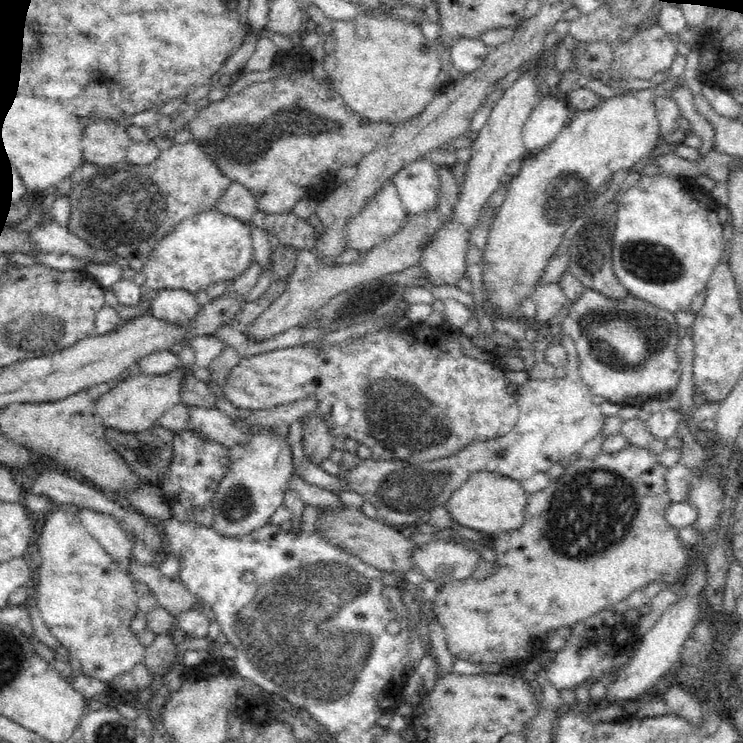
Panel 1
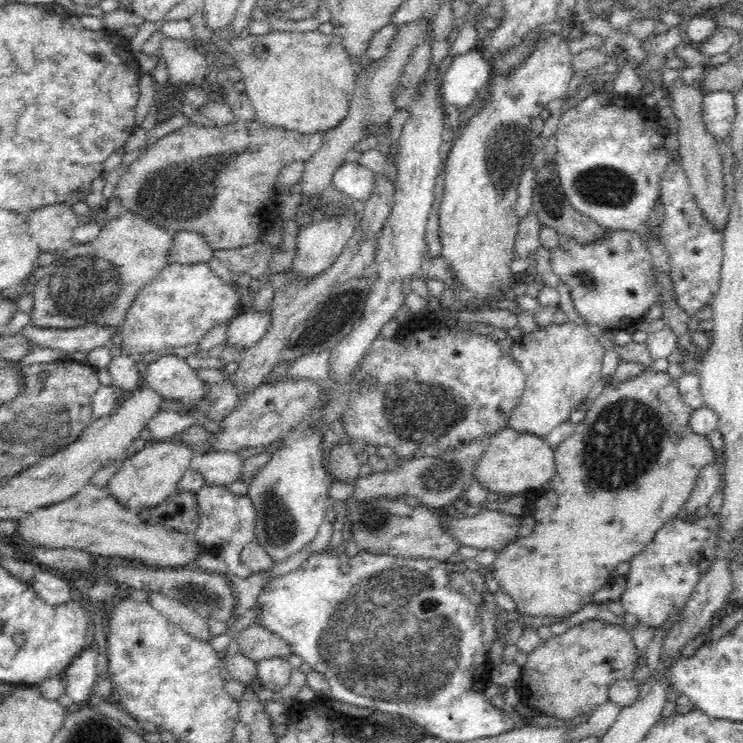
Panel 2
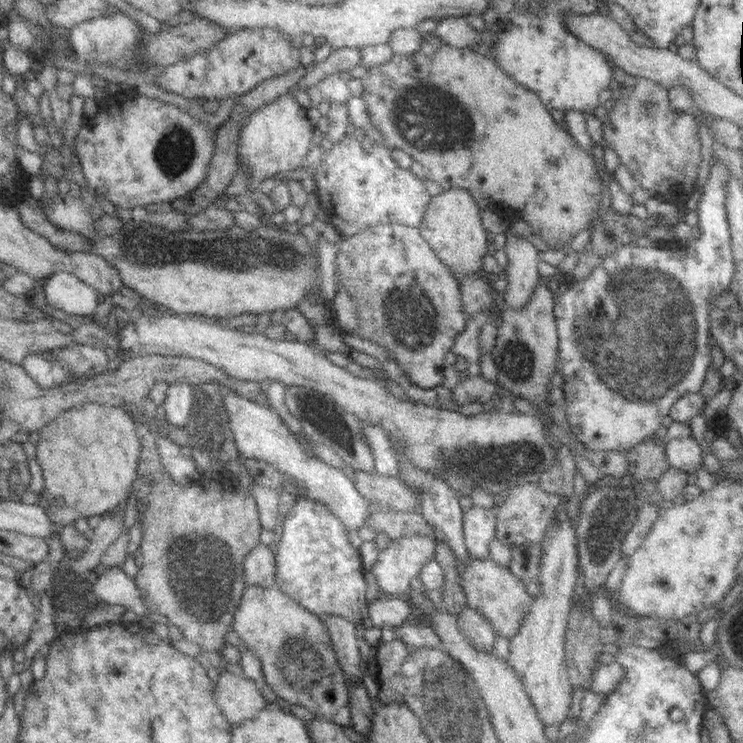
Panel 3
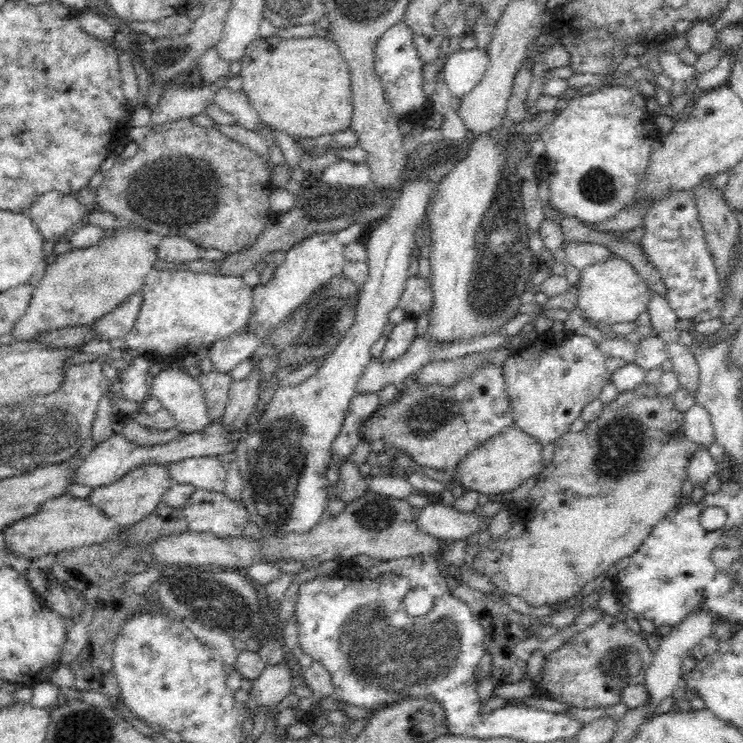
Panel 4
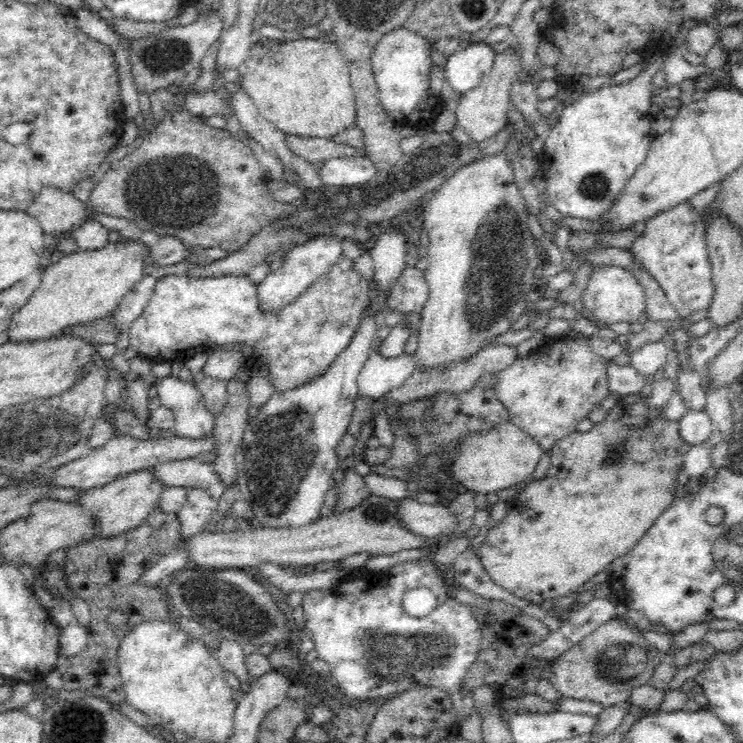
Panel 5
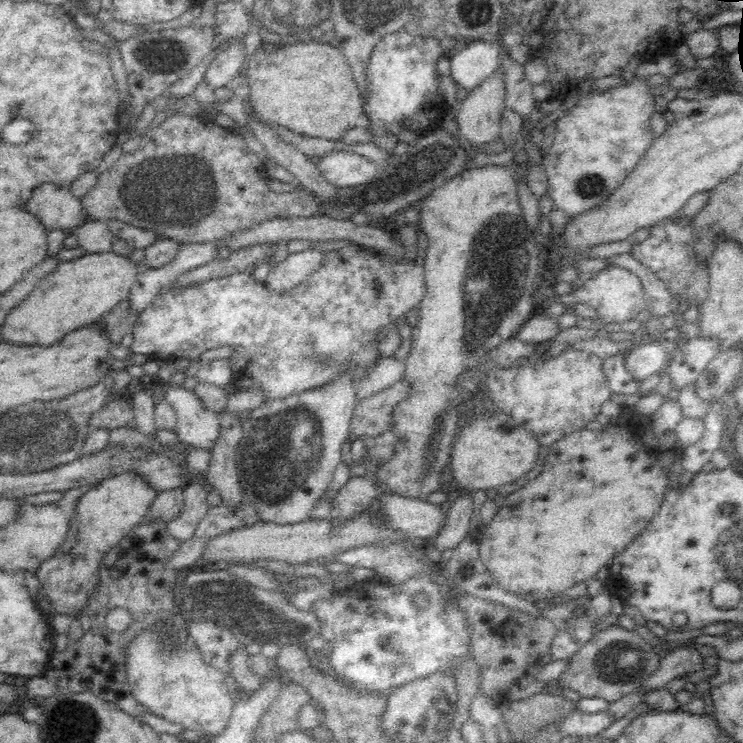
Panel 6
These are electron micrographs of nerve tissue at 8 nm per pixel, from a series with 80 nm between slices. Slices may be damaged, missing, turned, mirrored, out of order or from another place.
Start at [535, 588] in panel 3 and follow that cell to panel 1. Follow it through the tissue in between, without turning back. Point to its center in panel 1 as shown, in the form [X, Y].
[149, 454]

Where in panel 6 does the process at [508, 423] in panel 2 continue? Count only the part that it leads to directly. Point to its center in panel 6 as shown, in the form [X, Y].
[558, 395]

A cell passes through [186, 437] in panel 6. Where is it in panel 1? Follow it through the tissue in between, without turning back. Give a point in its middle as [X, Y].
[174, 306]

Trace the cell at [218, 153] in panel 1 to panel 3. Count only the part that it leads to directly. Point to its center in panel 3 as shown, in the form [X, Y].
[190, 567]

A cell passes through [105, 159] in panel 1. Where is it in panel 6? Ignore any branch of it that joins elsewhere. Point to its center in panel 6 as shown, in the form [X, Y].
[58, 208]

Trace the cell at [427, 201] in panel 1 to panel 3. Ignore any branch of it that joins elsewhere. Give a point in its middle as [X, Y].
[177, 404]

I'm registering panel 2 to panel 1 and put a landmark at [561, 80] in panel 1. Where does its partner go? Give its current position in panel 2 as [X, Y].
[468, 38]

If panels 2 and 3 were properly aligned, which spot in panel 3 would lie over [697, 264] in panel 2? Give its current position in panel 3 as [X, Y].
[247, 52]

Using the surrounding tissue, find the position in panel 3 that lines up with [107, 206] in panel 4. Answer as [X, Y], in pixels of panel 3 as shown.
[220, 644]

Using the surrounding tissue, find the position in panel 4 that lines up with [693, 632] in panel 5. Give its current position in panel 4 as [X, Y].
[693, 632]

